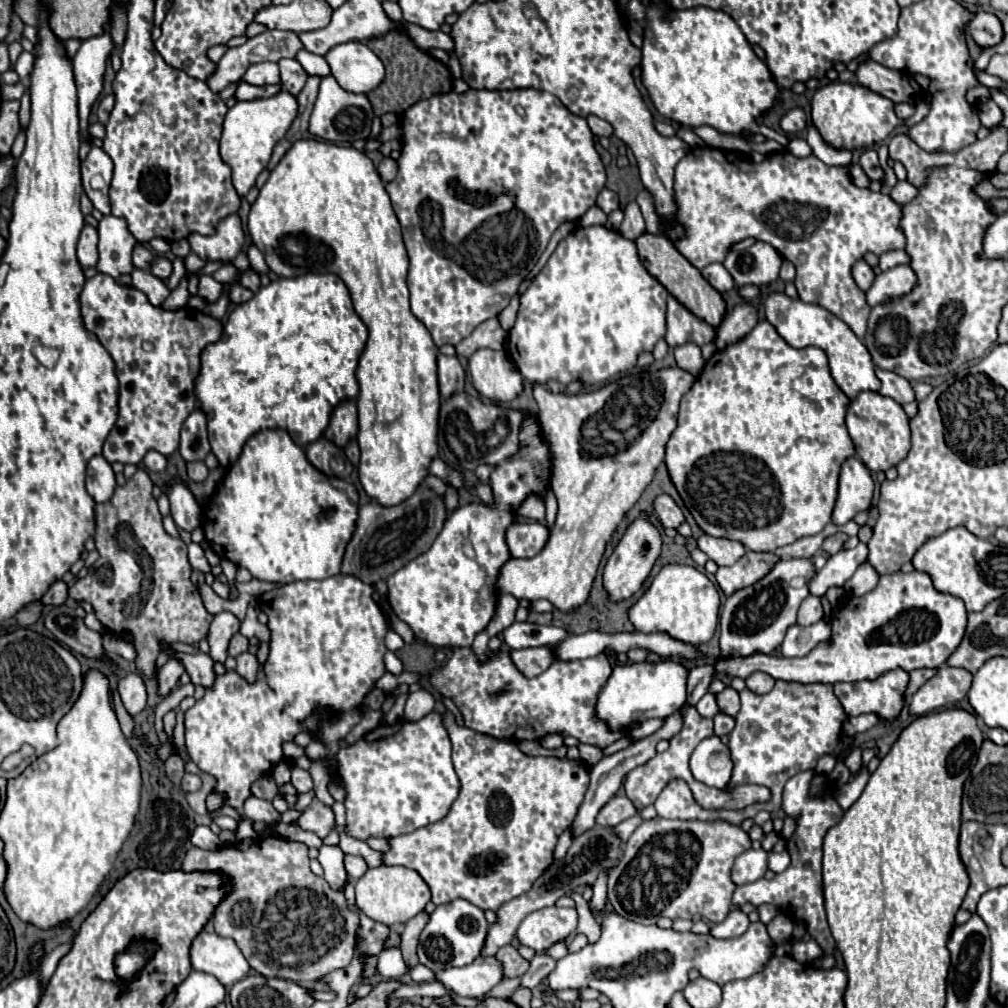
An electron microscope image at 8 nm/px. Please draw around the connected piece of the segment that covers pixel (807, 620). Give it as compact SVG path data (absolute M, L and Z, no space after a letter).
M807 597L801 607L799 607L799 617L797 617L797 623L799 625L813 625L817 621L821 621L823 617L823 607L821 607L821 601L817 597Z

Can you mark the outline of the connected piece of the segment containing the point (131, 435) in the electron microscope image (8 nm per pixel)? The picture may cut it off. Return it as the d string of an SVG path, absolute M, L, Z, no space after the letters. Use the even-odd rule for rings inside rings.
M97 273L87 279L81 291L81 317L85 327L97 335L101 345L109 351L117 365L119 379L119 417L115 427L103 445L103 457L113 463L141 463L149 449L155 449L163 455L171 455L179 445L179 429L187 415L197 407L195 395L195 379L201 369L201 351L217 343L221 337L221 323L195 311L191 307L183 307L179 311L165 311L161 307L153 307L147 297L135 287L117 285L117 281L105 273ZM151 341L153 351L143 351L143 343Z

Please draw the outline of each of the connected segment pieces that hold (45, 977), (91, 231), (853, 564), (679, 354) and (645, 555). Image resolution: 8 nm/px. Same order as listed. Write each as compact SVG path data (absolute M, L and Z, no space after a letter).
M69 941L69 943L61 943L61 945L57 945L45 959L43 959L43 965L41 965L41 975L39 975L39 979L41 979L41 983L45 985L49 979L51 979L51 975L55 973L55 969L57 969L57 963L69 953L69 949L73 947L73 943Z
M85 225L77 243L77 259L83 269L97 265L97 229Z
M859 543L855 549L839 551L831 555L823 569L815 573L815 577L809 581L809 593L821 597L829 587L841 587L855 569L867 561L867 545Z
M685 343L685 345L675 347L675 361L677 361L677 367L681 367L687 373L691 373L693 377L705 365L705 359L701 355L701 347L695 345L695 343Z
M641 513L641 515L627 527L627 531L625 531L625 535L621 537L617 549L613 551L613 555L609 557L609 561L607 561L607 565L605 565L603 585L605 585L611 601L627 599L627 597L631 597L635 591L639 591L659 555L661 555L661 533L659 533L659 529L651 523L649 515L647 515L647 513Z

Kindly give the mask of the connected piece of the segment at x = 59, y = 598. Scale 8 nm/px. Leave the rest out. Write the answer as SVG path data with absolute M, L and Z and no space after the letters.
M55 581L49 591L43 595L43 605L61 605L67 599L67 585L63 581Z

